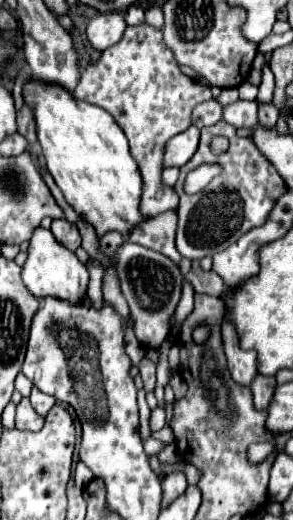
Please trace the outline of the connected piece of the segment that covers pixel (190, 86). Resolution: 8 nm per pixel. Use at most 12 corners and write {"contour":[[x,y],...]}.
{"contour":[[127,27],[73,95],[109,111],[143,177],[145,219],[175,211],[163,147],[211,89],[161,31]]}

